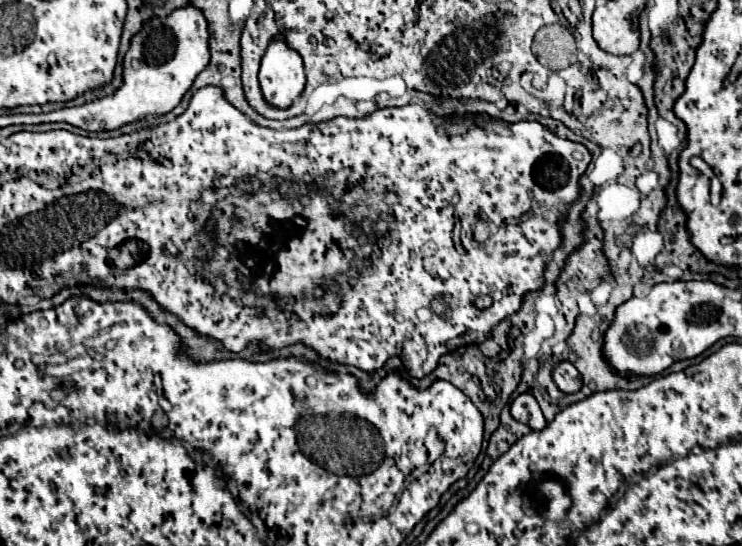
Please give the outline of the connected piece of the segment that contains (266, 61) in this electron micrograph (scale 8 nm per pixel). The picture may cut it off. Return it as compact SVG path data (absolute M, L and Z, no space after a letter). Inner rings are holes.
M277 35L263 59L259 69L259 83L267 103L275 107L289 107L305 87L305 69L301 55L291 49L285 35Z

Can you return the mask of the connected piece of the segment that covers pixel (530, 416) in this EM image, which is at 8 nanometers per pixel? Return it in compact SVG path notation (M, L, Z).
M529 393L519 395L519 397L511 403L511 415L513 415L517 421L529 425L529 427L535 429L535 431L541 431L541 429L545 427L545 417L539 415L537 401L535 401L535 397L529 395Z

